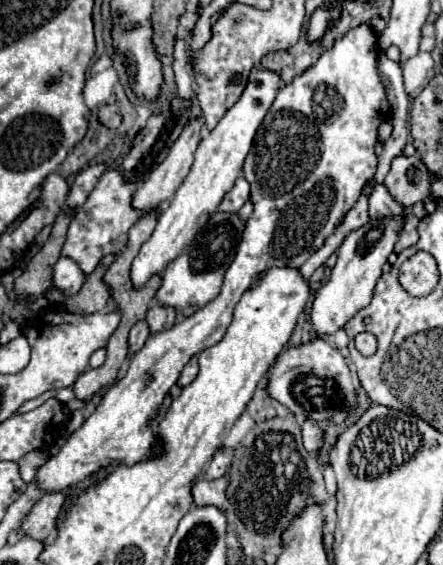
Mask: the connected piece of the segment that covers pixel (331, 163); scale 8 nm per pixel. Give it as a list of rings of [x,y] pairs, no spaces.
[[[358,26],[356,30],[350,30],[344,38],[336,40],[332,50],[324,52],[318,62],[310,66],[300,78],[294,78],[292,84],[278,90],[272,108],[256,132],[250,154],[244,160],[244,178],[252,186],[250,198],[254,202],[254,212],[246,222],[244,238],[238,246],[236,258],[224,274],[220,294],[206,306],[198,308],[192,316],[174,324],[170,330],[156,332],[146,340],[142,350],[132,356],[126,376],[116,380],[116,384],[106,390],[96,412],[68,438],[62,450],[38,470],[36,480],[44,492],[64,490],[106,466],[134,466],[162,456],[164,448],[158,444],[160,436],[154,428],[154,420],[166,394],[178,382],[182,368],[194,354],[200,354],[204,348],[220,342],[232,322],[236,302],[240,302],[246,290],[252,290],[258,284],[268,268],[298,268],[302,264],[304,252],[312,254],[312,250],[324,244],[328,234],[340,224],[340,218],[344,218],[344,214],[356,202],[364,184],[376,172],[374,146],[378,142],[378,126],[388,118],[390,104],[384,84],[378,76],[378,40],[370,26]]]

